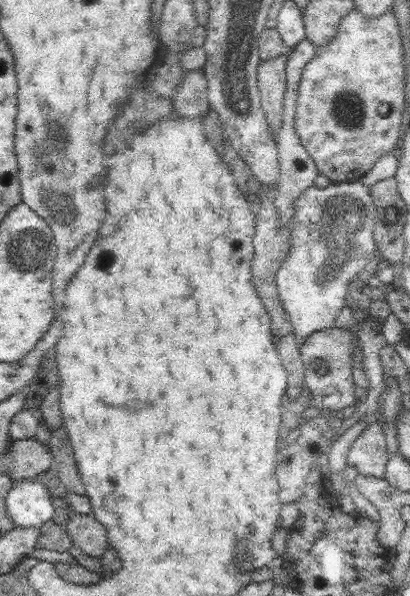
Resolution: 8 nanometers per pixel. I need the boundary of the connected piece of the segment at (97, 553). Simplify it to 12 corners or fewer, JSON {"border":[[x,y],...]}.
{"border":[[70,511],[64,525],[72,545],[100,559],[106,531],[92,517]]}

